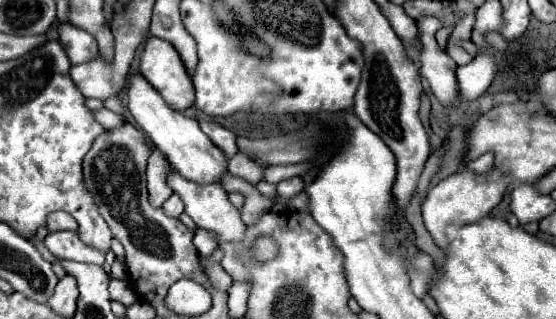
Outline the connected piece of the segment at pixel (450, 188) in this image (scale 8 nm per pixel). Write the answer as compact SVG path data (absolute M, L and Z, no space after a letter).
M497 168L489 176L477 176L469 170L461 170L441 180L437 186L433 186L421 206L421 212L423 212L423 222L429 234L433 236L435 244L445 248L445 244L449 244L449 230L453 226L465 226L485 218L501 202L505 190L507 190L507 180Z

